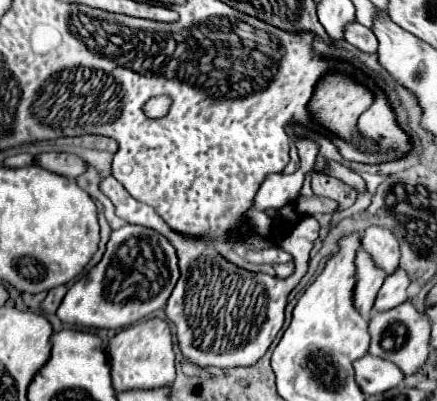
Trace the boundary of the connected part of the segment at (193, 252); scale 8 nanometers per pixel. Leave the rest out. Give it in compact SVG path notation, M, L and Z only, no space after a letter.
M114 176L104 178L100 190L116 206L116 216L126 220L128 224L146 226L160 232L176 248L180 260L180 280L176 282L176 288L168 298L164 312L176 324L182 354L198 366L232 368L256 364L284 324L288 294L308 272L312 242L318 238L318 222L312 216L304 216L290 230L290 234L282 238L280 244L292 244L296 270L288 278L280 280L264 272L248 272L232 262L226 262L226 258L218 254L212 242L184 238L178 232L172 232L172 228L168 228L168 224L164 224L164 220L148 204L134 200Z

